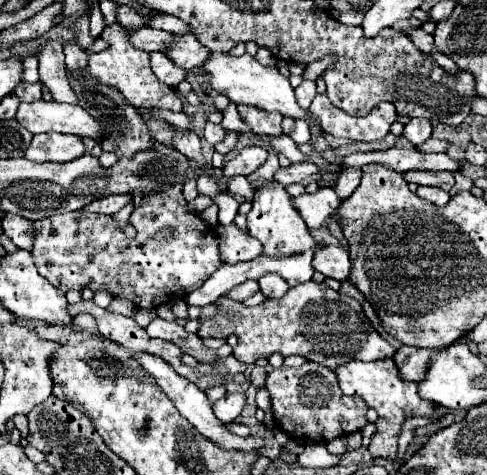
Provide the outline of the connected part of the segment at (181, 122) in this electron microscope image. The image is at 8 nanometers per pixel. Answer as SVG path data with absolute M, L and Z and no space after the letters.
M156 109L152 117L154 117L154 119L162 117L162 121L166 121L166 123L178 127L178 129L190 129L190 119L188 119L186 113L182 113L182 111L180 111L180 113L172 113L172 111L160 111L160 109Z

